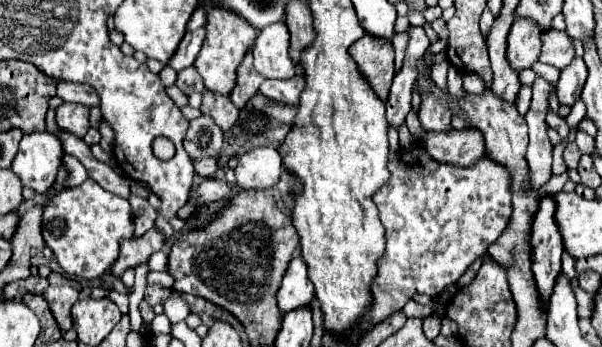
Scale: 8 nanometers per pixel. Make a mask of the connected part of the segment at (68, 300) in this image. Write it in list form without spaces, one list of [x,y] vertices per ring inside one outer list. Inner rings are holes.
[[[50,273],[48,275],[48,287],[42,293],[42,297],[48,301],[50,311],[60,325],[62,331],[68,331],[72,327],[72,317],[70,317],[70,307],[76,303],[80,295],[80,285],[76,289],[76,281],[68,279],[60,273]]]

